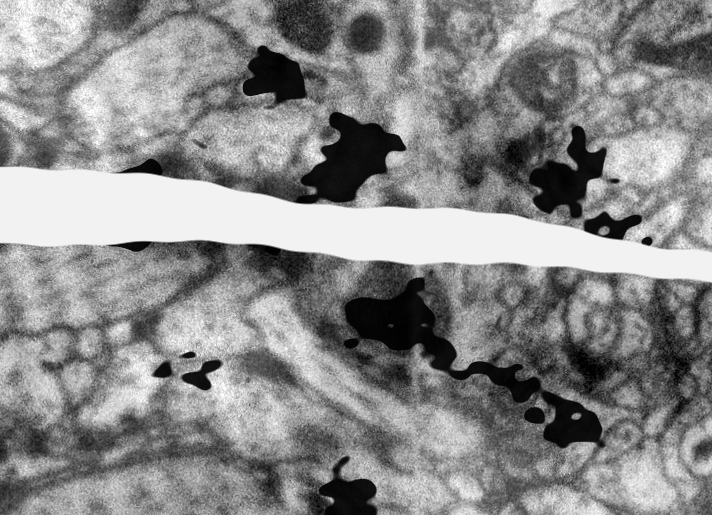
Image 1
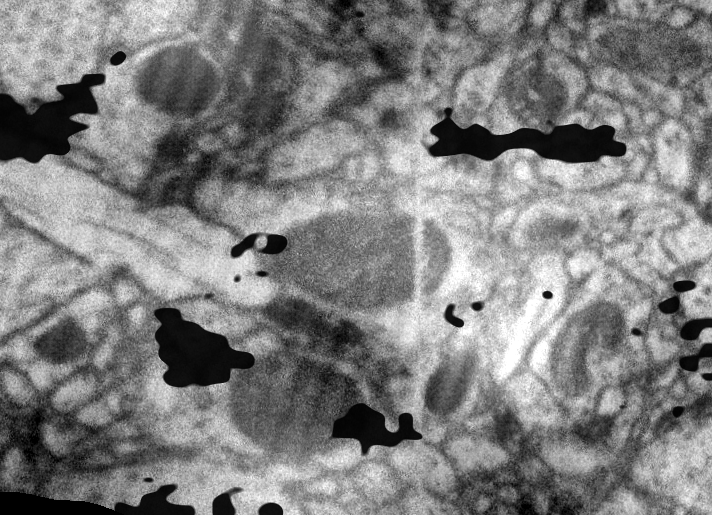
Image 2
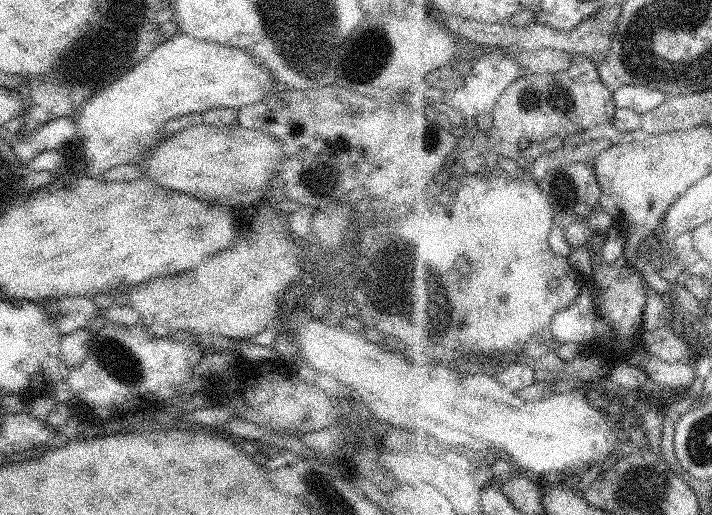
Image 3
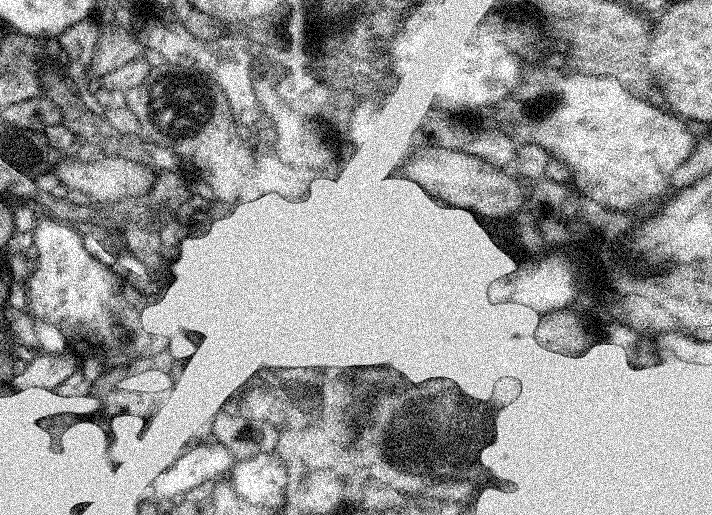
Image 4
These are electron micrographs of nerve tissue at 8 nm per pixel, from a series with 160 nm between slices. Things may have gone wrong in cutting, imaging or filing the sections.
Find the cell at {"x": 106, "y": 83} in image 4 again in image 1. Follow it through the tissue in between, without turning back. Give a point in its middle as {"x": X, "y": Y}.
{"x": 567, "y": 41}

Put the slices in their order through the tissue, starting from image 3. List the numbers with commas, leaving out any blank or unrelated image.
3, 1, 4, 2

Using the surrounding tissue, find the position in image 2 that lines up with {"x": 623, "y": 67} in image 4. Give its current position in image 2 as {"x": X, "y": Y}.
{"x": 129, "y": 35}

